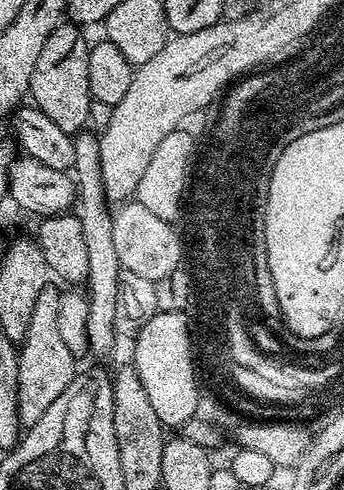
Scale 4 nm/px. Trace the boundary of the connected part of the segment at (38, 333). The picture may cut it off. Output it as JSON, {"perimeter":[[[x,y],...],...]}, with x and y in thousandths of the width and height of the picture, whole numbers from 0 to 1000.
{"perimeter":[[[140,586],[108,602],[108,620],[96,627],[96,651],[84,651],[84,676],[73,692],[52,706],[55,747],[49,749],[49,839],[55,841],[55,865],[87,871],[119,855],[119,847],[151,829],[154,818],[177,806],[206,776],[224,765],[224,731],[189,708],[166,669],[166,627],[172,624],[174,592]]]}

